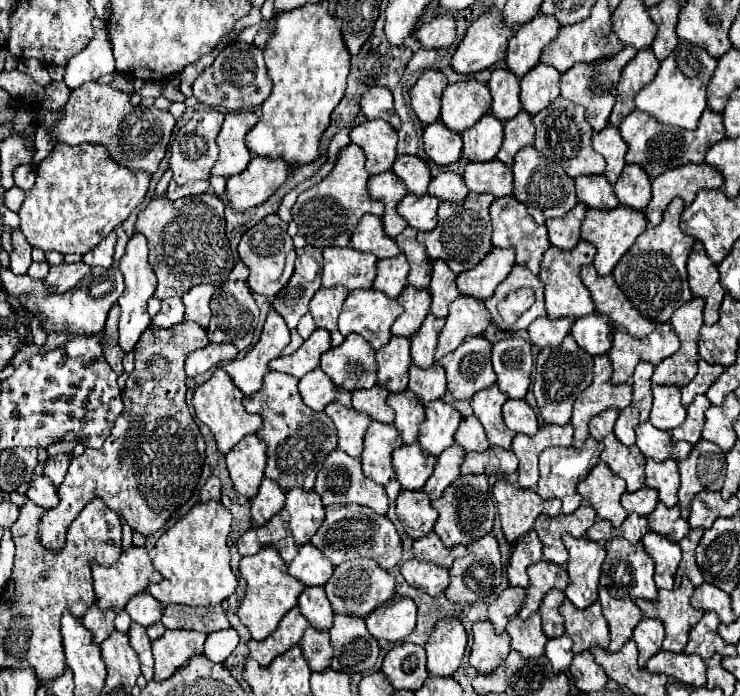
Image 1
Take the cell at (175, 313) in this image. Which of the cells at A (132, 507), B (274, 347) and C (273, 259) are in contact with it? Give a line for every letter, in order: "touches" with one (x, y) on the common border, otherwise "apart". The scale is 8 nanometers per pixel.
A: touches (166, 327)
B: apart
C: apart

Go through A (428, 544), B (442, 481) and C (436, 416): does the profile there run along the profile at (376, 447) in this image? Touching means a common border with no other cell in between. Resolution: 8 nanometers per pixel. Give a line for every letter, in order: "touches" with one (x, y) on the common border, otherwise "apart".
A: apart
B: apart
C: apart

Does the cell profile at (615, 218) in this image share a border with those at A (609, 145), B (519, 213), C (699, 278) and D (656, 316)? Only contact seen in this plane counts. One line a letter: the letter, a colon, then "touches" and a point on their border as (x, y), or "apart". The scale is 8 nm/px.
A: apart
B: apart
C: apart
D: touches (627, 250)

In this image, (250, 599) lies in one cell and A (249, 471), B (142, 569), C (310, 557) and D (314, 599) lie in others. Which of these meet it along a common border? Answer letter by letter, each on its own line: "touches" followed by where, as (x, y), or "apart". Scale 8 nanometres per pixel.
A: apart
B: apart
C: touches (294, 578)
D: touches (299, 596)

